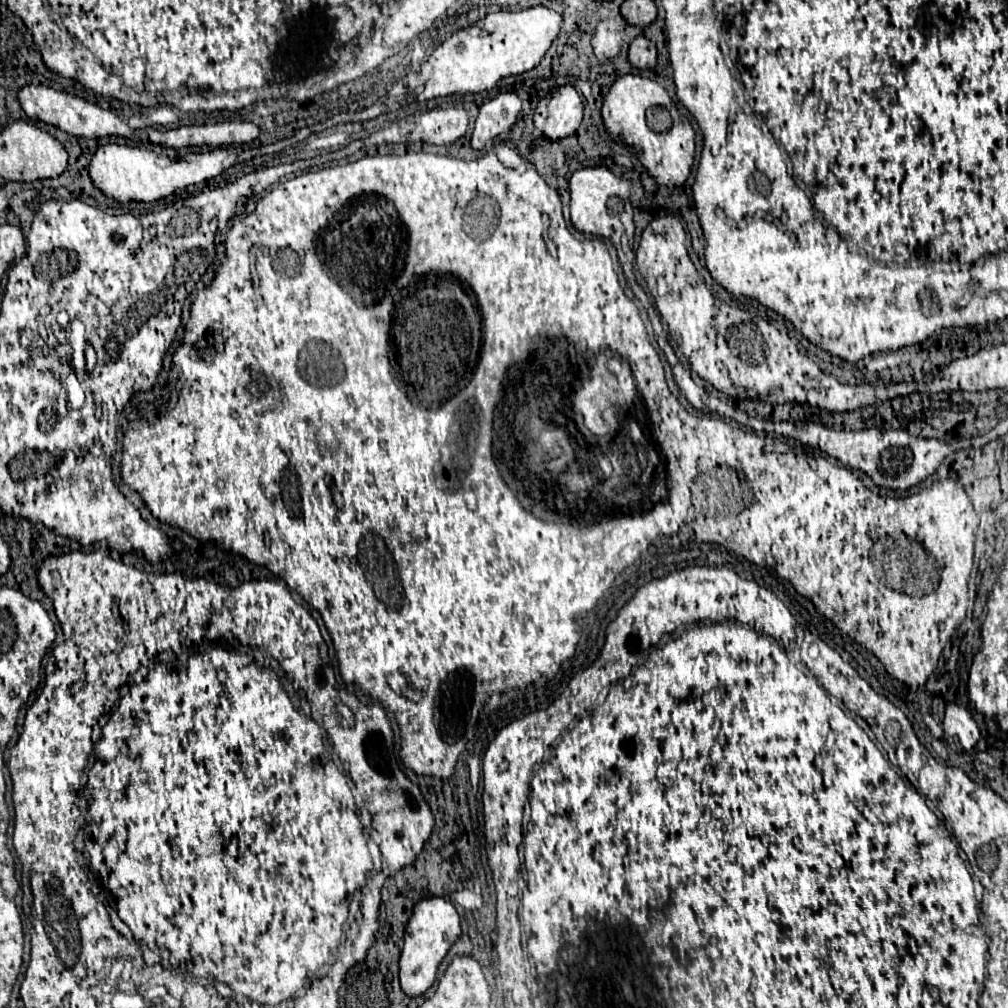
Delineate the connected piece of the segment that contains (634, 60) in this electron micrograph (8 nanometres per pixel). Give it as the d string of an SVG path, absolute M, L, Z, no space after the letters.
M636 36L628 46L628 62L638 70L648 70L656 64L656 46L646 36Z

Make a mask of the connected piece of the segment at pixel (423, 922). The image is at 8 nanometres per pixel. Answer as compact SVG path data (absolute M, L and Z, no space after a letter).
M444 896L422 898L414 904L412 916L404 928L404 946L400 952L400 988L408 996L424 994L436 980L436 970L448 948L460 936L460 918L452 902Z

